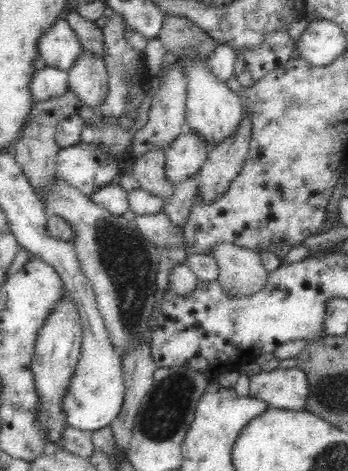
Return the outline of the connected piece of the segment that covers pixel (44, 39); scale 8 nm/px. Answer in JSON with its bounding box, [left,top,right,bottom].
[36,17,82,71]

